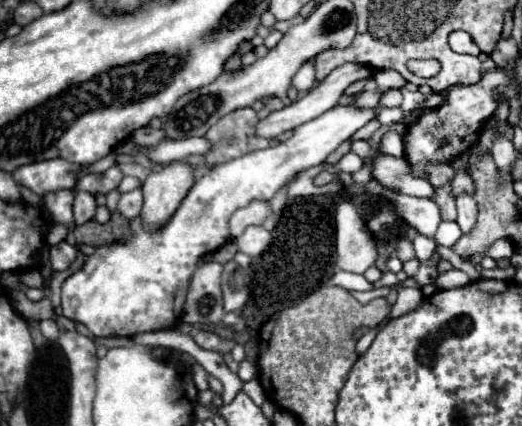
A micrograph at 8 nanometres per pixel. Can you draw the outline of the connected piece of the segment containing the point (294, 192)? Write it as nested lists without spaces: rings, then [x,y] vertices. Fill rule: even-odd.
[[[316,166],[316,168],[308,168],[308,170],[304,170],[290,186],[288,186],[288,194],[290,196],[312,196],[312,194],[320,194],[318,192],[318,188],[316,186],[312,186],[312,178],[318,174],[318,172],[322,172],[324,170],[324,166]]]

